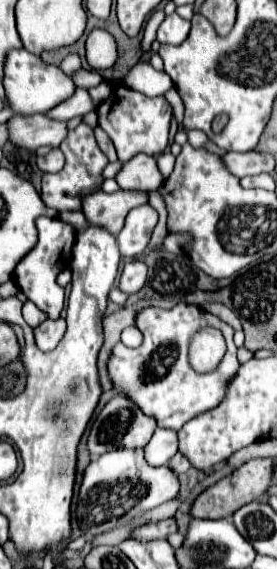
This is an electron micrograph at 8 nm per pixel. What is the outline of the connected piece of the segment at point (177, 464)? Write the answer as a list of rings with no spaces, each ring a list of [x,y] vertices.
[[[179,452],[173,456],[173,460],[169,462],[169,468],[171,468],[171,472],[173,474],[183,474],[183,472],[187,472],[189,468],[191,468],[191,464],[189,464],[189,460],[185,460],[185,456],[179,456]]]

